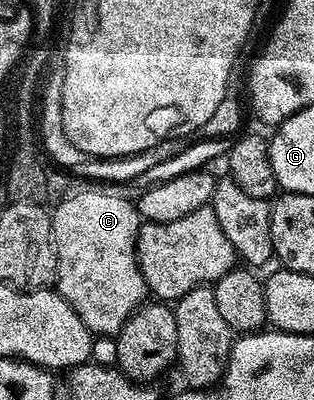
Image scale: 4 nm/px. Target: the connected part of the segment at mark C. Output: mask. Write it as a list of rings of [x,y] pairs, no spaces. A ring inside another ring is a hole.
[[[79,190],[76,194],[71,194],[56,210],[51,214],[51,235],[55,241],[55,255],[57,256],[57,272],[55,280],[59,294],[69,304],[69,308],[73,308],[73,312],[77,312],[77,316],[81,316],[81,320],[85,324],[85,328],[89,328],[92,335],[95,336],[115,336],[118,335],[119,329],[126,324],[132,314],[148,301],[149,291],[143,273],[139,267],[139,261],[135,255],[135,238],[139,234],[141,222],[137,217],[137,206],[134,201],[131,202],[123,194],[114,194],[111,190]]]

